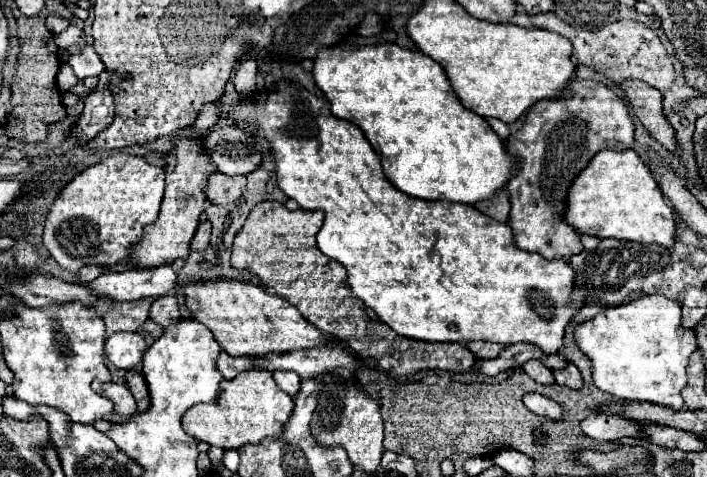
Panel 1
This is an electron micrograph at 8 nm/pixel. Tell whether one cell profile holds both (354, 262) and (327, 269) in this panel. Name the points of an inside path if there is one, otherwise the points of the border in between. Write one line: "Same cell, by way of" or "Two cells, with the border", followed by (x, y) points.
Two cells, with the border (319, 231), (316, 236), (317, 247), (321, 250), (321, 253), (345, 266), (348, 273), (348, 284), (352, 289), (353, 295), (363, 301)

